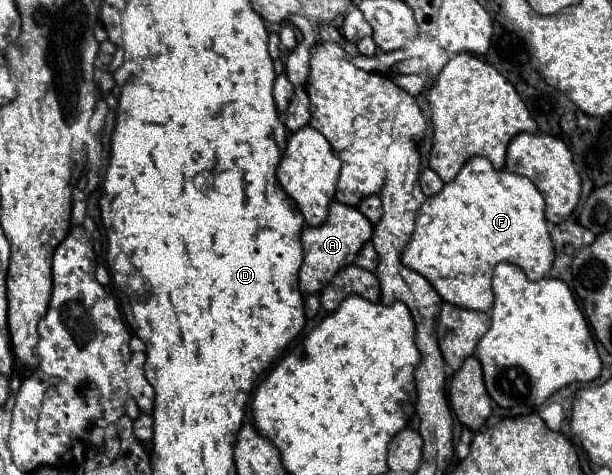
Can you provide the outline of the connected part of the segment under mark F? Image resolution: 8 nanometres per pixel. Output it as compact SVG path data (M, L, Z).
M475 156L461 168L453 182L425 200L417 214L415 234L403 250L401 262L425 276L443 300L461 308L489 312L493 308L491 276L495 264L507 260L509 264L521 266L529 280L549 274L553 264L553 242L547 226L543 196L529 178L507 170L495 170L487 158Z

